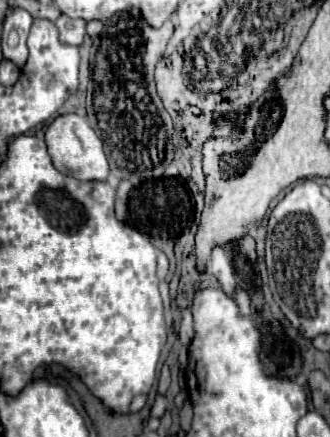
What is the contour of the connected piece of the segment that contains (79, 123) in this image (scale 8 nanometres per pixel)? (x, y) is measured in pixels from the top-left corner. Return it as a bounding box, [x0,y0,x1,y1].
[45,113,109,181]

